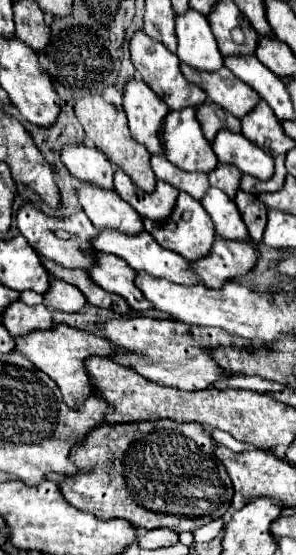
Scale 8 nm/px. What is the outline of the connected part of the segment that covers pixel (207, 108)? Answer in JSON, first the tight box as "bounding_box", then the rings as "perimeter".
{"bounding_box":[197,102,231,142],"perimeter":[[[205,102],[197,108],[197,120],[201,122],[203,134],[209,142],[213,142],[213,138],[219,130],[229,128],[229,122],[227,122],[229,118],[231,118],[231,114],[227,114],[223,108],[219,108],[213,102]]]}

